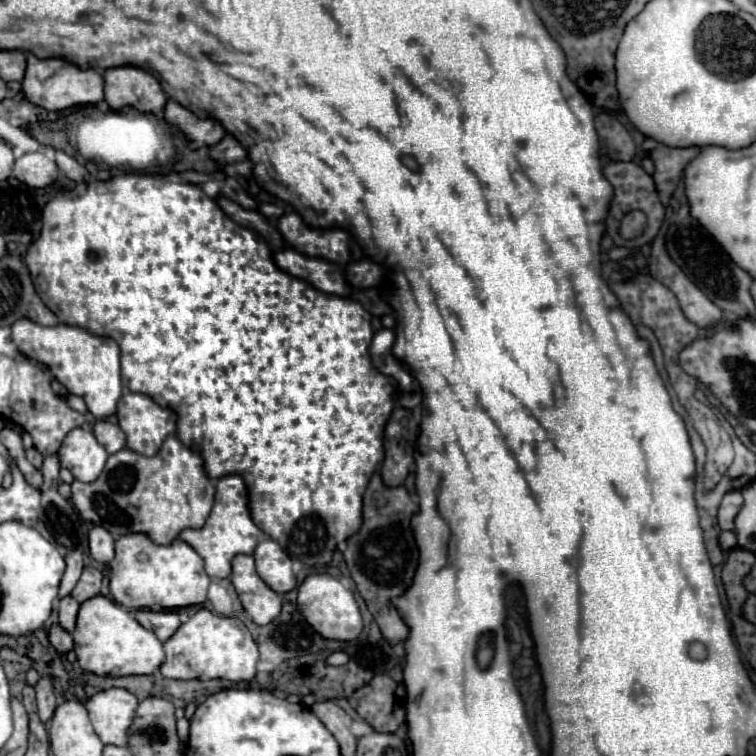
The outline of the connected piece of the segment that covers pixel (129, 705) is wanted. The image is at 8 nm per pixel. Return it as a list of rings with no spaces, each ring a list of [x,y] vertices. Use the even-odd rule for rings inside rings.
[[[110,688],[86,702],[92,726],[104,744],[128,746],[128,728],[134,722],[138,698],[124,688]]]

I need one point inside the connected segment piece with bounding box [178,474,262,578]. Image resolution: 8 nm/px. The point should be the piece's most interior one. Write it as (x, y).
(229, 530)

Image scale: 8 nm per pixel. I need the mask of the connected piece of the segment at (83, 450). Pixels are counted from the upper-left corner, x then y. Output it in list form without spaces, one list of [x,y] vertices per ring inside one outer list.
[[[79,427],[66,434],[56,456],[60,466],[68,468],[76,480],[94,482],[104,470],[108,452],[98,444],[91,430]]]

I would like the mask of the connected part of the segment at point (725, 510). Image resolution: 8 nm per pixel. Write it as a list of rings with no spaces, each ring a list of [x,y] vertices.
[[[732,490],[724,496],[724,500],[720,504],[720,512],[718,512],[718,524],[722,530],[734,530],[734,518],[740,512],[742,502],[744,502],[744,498],[742,498],[740,490]]]

